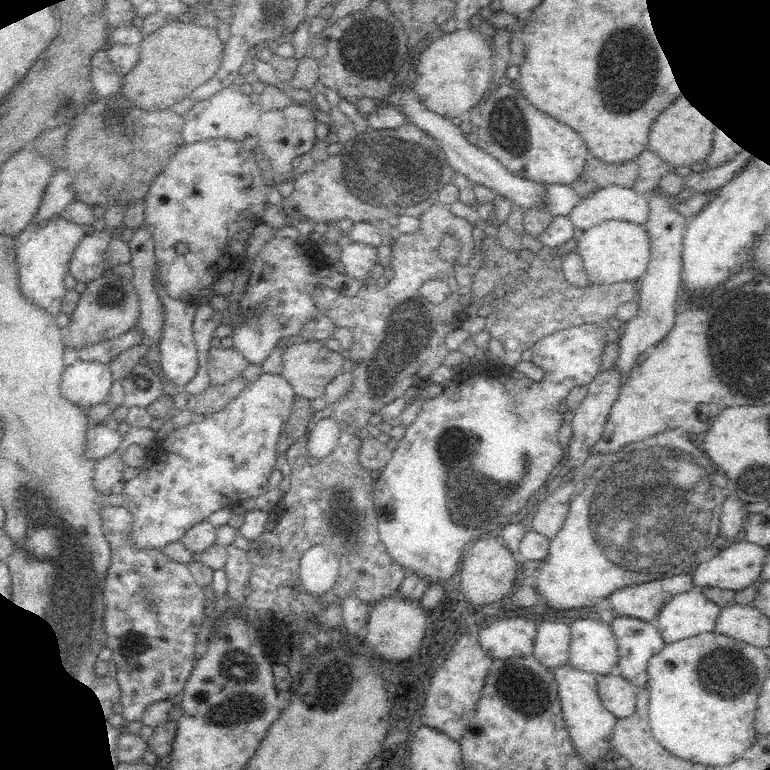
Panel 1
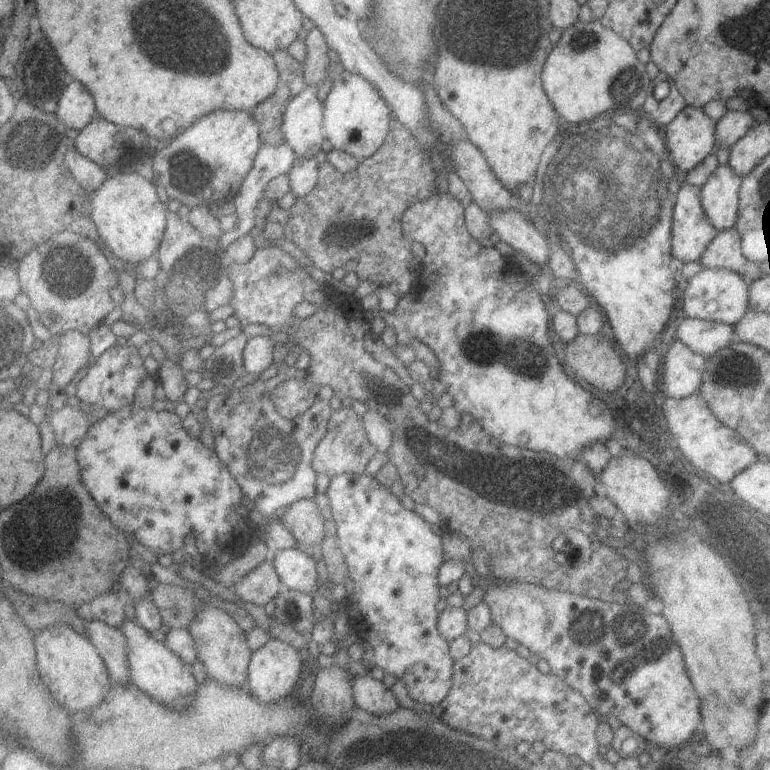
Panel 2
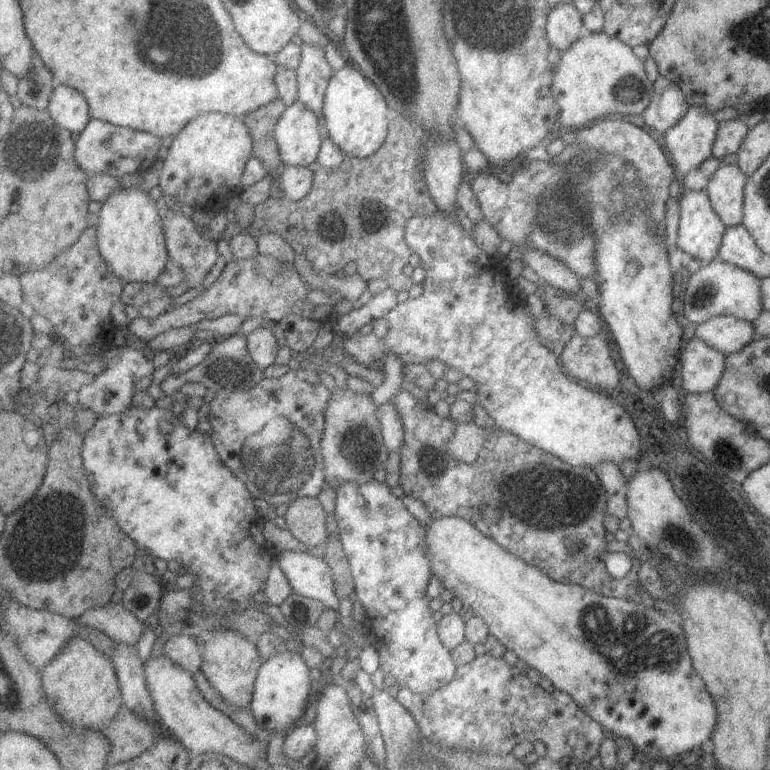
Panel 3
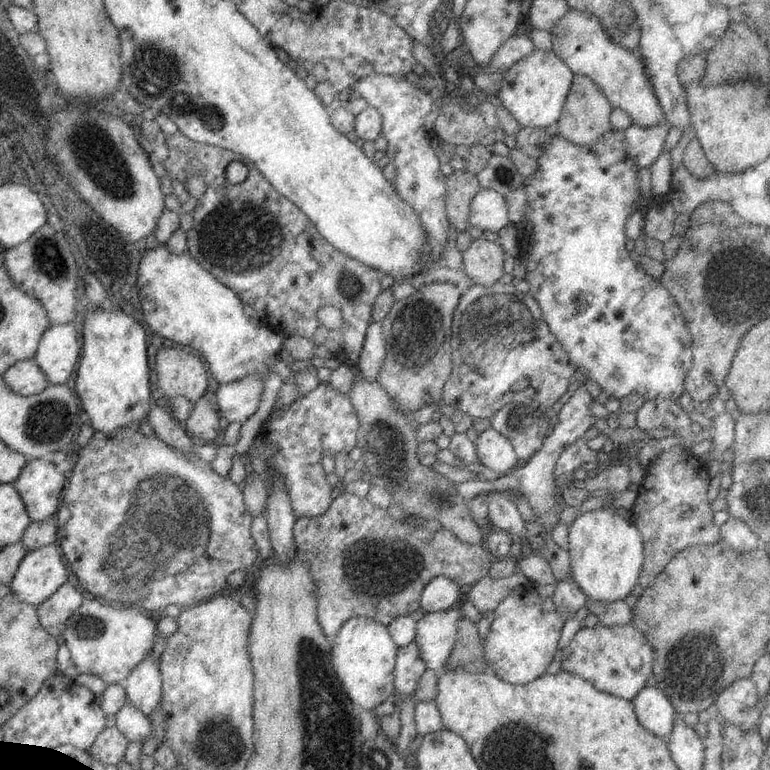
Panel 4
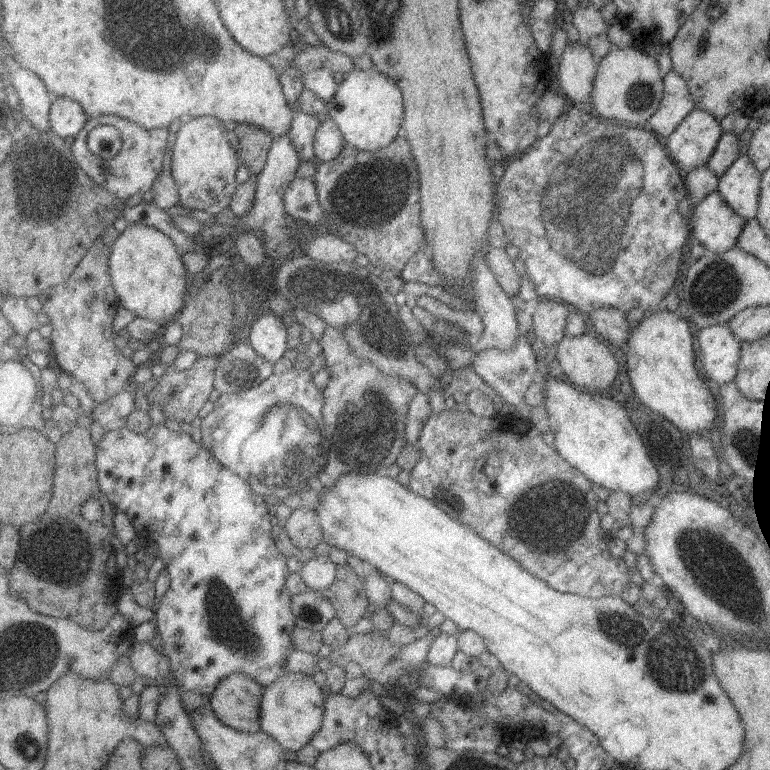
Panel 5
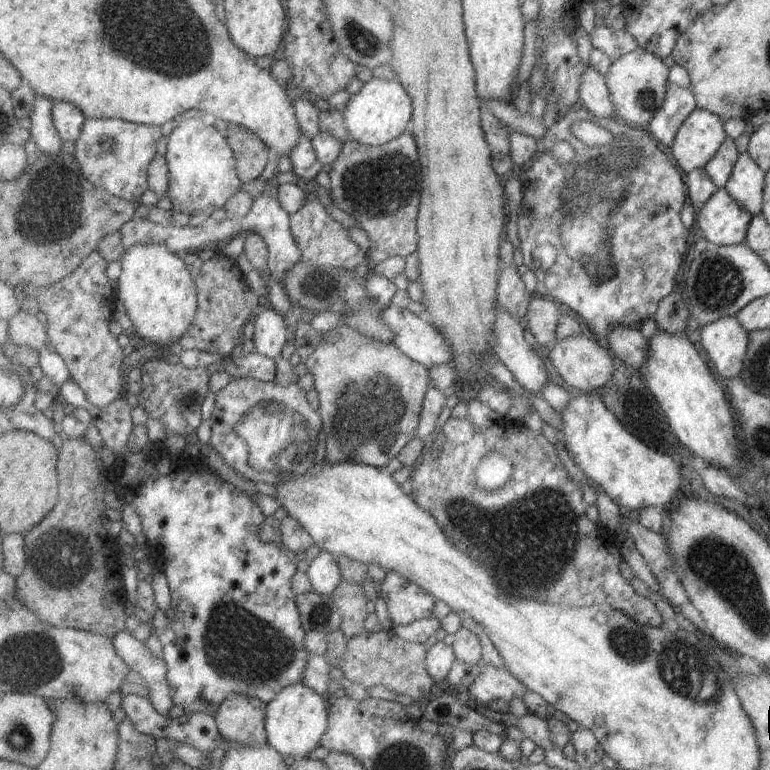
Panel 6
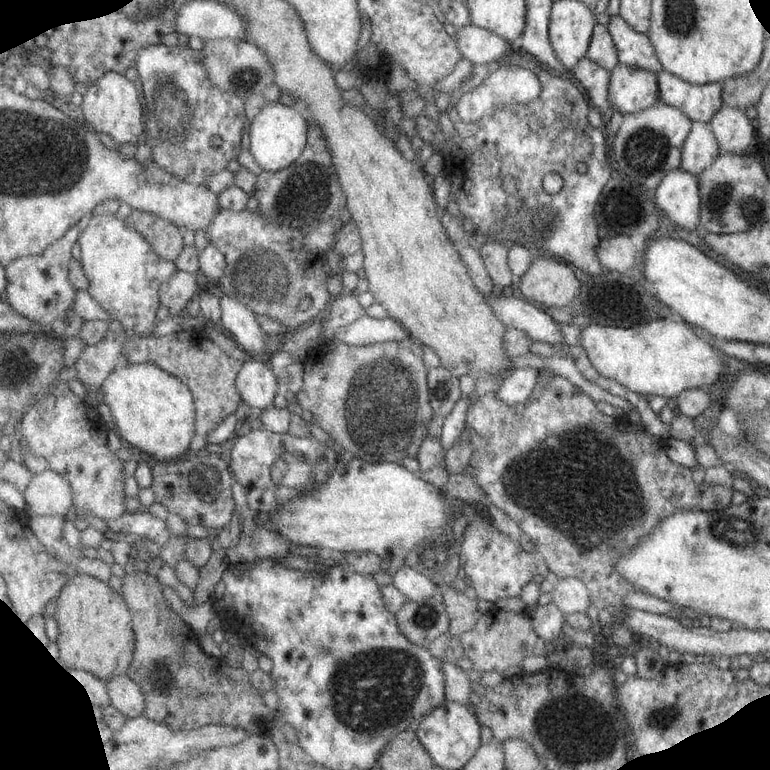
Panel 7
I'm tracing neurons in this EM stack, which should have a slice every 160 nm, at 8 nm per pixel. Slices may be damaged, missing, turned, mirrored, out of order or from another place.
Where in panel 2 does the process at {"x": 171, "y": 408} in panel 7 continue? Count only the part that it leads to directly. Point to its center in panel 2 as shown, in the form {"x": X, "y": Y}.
{"x": 132, "y": 221}

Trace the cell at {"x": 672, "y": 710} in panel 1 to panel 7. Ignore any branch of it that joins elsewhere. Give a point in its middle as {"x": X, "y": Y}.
{"x": 707, "y": 25}

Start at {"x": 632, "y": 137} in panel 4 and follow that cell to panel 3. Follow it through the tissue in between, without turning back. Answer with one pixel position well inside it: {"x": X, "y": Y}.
{"x": 187, "y": 652}

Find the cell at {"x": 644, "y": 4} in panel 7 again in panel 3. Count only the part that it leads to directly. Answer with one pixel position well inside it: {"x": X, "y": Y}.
{"x": 759, "y": 142}

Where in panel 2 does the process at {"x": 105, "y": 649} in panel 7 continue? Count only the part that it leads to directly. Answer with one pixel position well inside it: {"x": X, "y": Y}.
{"x": 6, "y": 453}

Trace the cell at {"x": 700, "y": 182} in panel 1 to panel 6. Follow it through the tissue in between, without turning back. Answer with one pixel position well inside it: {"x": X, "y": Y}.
{"x": 306, "y": 164}

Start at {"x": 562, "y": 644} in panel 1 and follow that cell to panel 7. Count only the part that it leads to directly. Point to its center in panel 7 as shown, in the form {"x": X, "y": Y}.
{"x": 700, "y": 150}

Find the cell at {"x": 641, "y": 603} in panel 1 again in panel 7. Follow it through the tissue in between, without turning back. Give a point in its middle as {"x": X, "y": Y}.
{"x": 632, "y": 90}

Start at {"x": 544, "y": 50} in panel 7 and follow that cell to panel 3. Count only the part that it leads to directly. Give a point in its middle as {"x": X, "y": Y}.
{"x": 668, "y": 105}

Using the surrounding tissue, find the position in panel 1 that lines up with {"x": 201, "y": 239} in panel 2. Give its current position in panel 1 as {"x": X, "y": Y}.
{"x": 446, "y": 158}

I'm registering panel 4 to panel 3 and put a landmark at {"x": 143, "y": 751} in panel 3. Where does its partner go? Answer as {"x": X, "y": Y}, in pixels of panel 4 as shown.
{"x": 687, "y": 66}

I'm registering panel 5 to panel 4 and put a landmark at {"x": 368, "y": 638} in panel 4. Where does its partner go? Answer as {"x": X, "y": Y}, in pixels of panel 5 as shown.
{"x": 358, "y": 133}

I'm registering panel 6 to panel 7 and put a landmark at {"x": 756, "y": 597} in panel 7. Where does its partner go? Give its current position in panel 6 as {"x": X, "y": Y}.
{"x": 636, "y": 731}

